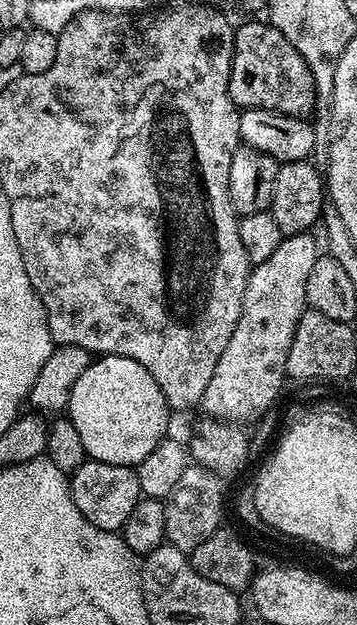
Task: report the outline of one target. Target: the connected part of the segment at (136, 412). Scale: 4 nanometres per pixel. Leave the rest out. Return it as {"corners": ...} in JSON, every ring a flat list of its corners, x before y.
{"corners":[[125,356,96,357,73,384,66,413,81,435,88,459,105,464,138,467,168,433,169,407,157,380]]}

